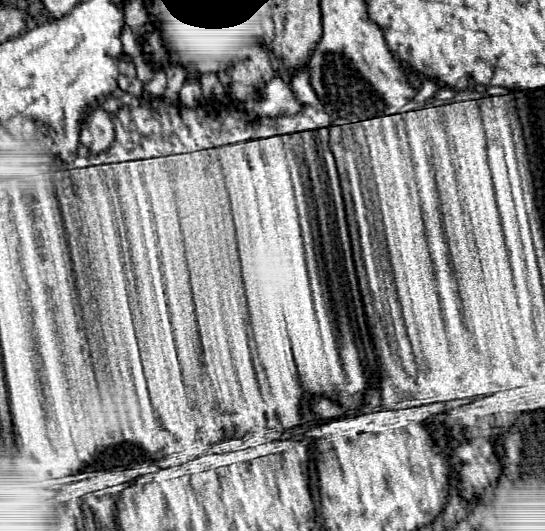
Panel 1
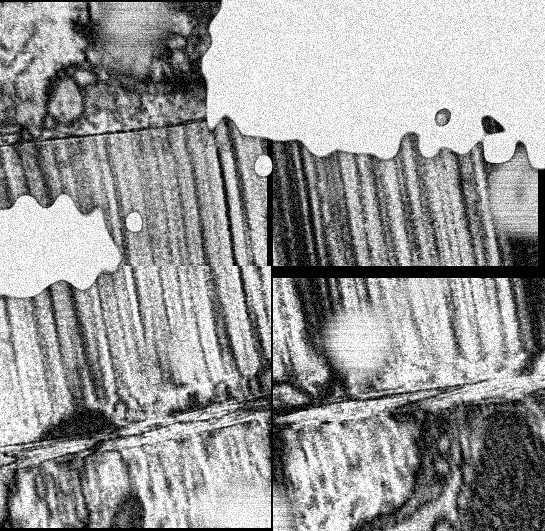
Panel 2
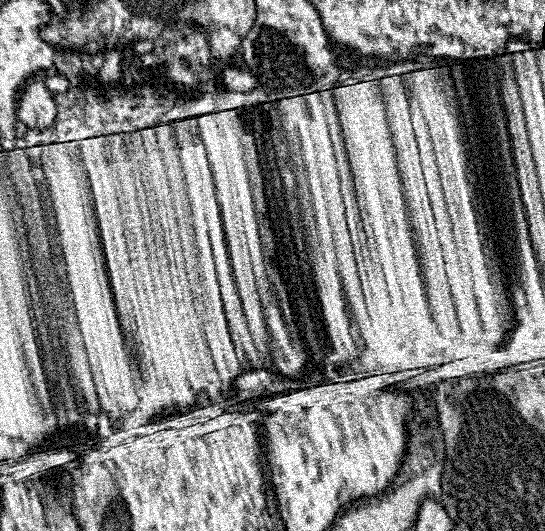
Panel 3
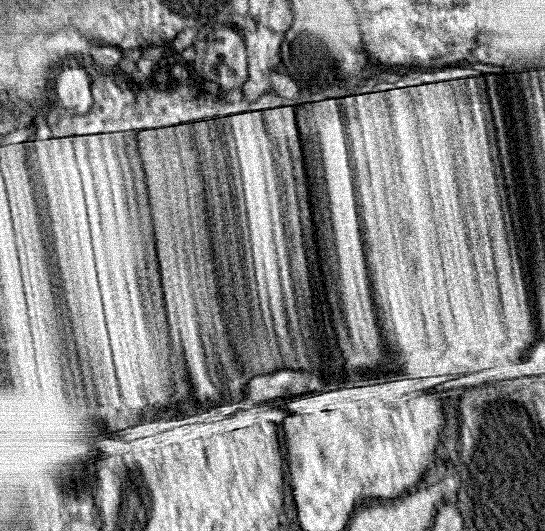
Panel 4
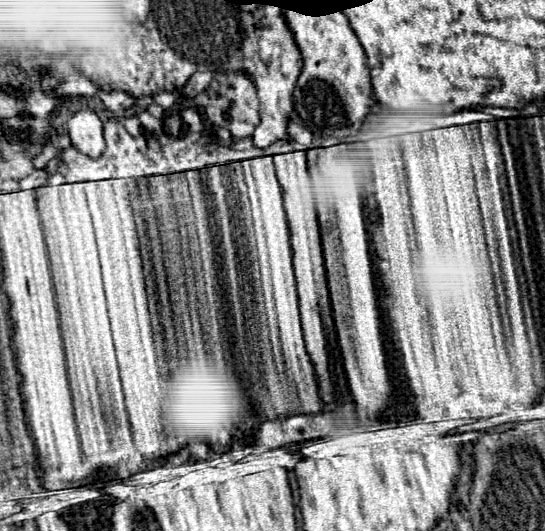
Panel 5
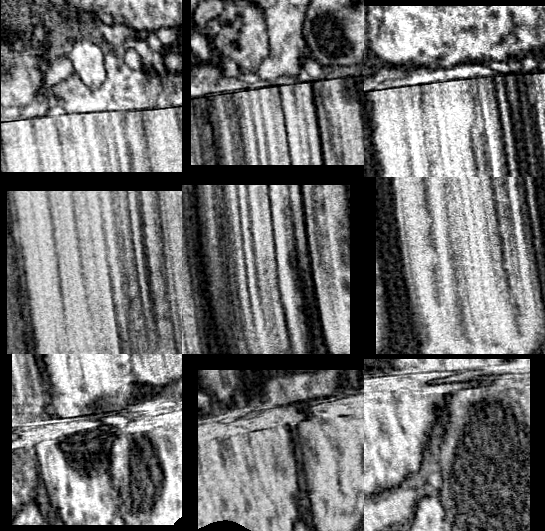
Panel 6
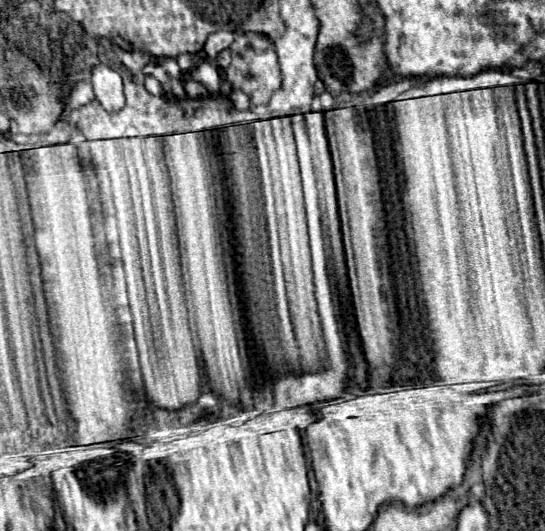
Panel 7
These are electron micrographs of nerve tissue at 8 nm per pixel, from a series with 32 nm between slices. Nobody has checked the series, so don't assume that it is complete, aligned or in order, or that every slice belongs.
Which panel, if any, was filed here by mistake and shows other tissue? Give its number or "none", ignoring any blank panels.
none

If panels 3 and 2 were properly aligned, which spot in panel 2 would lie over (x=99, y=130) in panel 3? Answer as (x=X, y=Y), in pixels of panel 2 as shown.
(x=127, y=125)

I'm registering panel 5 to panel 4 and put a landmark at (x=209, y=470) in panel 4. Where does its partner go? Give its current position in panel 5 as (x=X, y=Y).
(x=222, y=515)

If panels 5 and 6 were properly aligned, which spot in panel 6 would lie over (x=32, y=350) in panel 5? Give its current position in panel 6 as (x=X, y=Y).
(x=31, y=298)

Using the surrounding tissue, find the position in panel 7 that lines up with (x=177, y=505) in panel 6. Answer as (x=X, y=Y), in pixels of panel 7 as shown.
(x=193, y=530)

